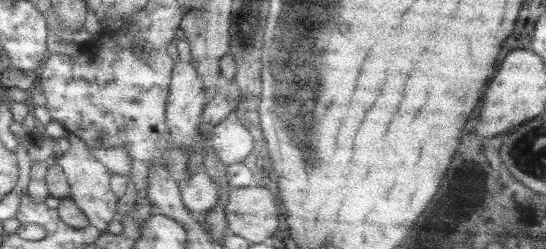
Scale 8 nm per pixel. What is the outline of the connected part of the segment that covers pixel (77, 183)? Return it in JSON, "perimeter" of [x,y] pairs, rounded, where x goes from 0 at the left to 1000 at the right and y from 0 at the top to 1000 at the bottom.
{"perimeter":[[[123,538],[123,554],[128,594],[119,614],[108,614],[99,639],[99,655],[112,671],[125,723],[128,747],[125,791],[132,795],[136,815],[148,839],[148,851],[156,859],[163,904],[179,916],[187,936],[198,932],[200,892],[216,871],[212,851],[218,791],[201,759],[205,699],[196,683],[194,667],[189,667],[167,622],[163,590],[152,574],[152,562],[130,538]]]}

